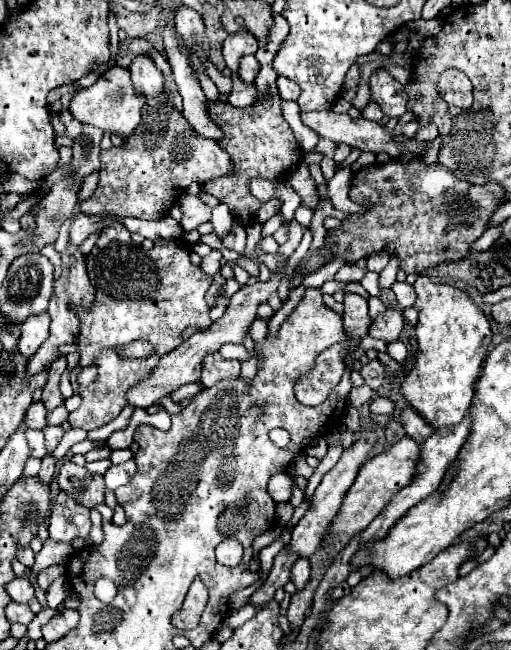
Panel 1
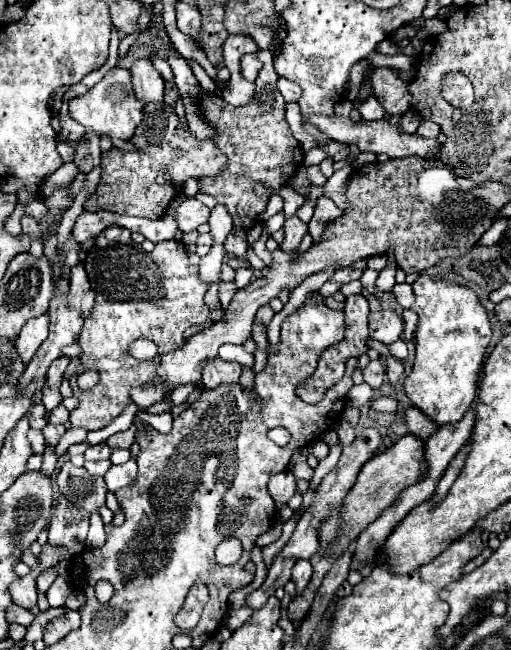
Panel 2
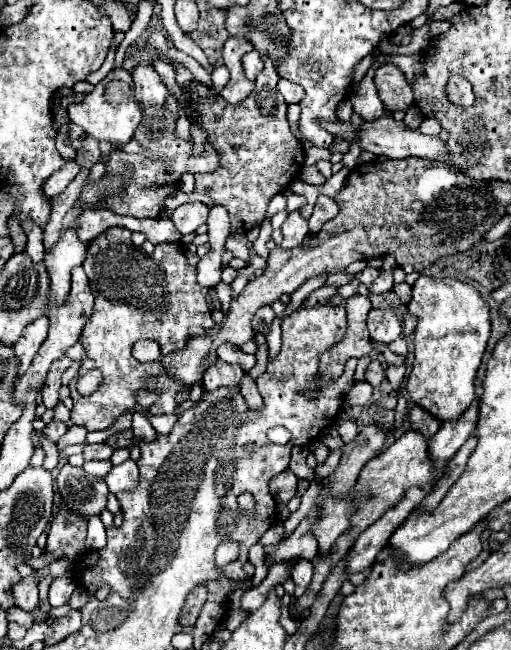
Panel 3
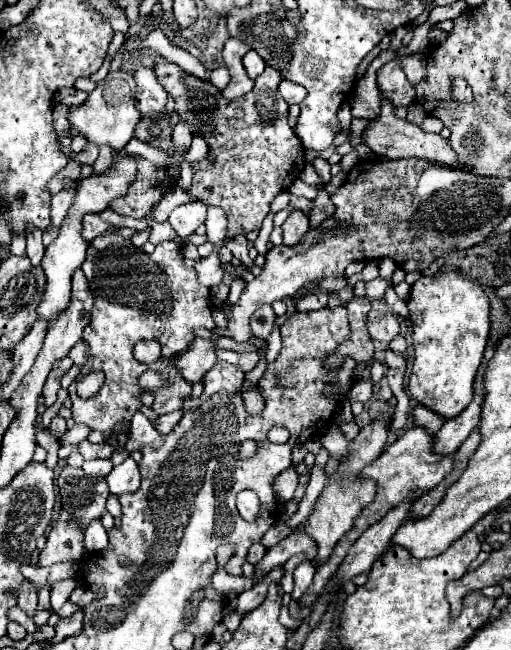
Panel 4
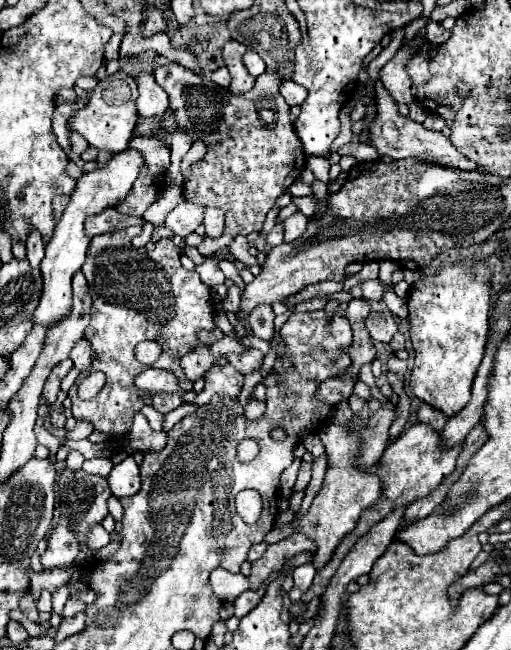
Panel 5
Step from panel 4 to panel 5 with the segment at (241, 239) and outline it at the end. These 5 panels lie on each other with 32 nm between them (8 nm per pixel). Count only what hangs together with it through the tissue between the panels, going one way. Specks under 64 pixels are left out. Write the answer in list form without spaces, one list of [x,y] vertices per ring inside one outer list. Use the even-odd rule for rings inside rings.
[[[236,236],[236,238],[230,242],[228,250],[230,250],[230,254],[232,254],[236,260],[240,260],[242,264],[246,264],[248,268],[252,268],[252,266],[258,264],[258,260],[250,254],[250,246],[248,246],[246,236]]]

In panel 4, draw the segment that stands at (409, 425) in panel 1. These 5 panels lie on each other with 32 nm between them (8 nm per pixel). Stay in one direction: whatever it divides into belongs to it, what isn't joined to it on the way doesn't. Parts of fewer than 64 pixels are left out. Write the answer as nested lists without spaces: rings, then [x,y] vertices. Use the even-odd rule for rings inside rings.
[[[414,406],[412,408],[412,416],[414,416],[414,426],[420,426],[420,428],[428,428],[428,432],[436,434],[442,424],[444,424],[444,418],[434,414],[432,410],[424,408],[424,406]]]

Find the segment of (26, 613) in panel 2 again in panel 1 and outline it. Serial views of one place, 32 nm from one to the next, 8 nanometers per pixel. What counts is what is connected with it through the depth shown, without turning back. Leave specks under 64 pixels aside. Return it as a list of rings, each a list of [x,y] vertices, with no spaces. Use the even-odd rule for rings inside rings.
[[[10,602],[10,604],[6,606],[6,618],[8,618],[10,622],[22,622],[22,624],[28,624],[28,622],[34,618],[34,614],[32,614],[32,610],[28,608],[28,604],[16,604],[16,602]]]

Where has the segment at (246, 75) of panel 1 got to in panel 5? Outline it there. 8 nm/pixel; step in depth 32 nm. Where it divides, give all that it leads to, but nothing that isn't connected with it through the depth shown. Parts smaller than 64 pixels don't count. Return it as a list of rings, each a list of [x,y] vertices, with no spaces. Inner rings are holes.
[[[248,50],[248,52],[244,54],[244,66],[246,66],[248,74],[254,76],[254,78],[264,72],[264,62],[262,62],[262,58],[260,58],[256,52],[252,52],[252,50]]]

